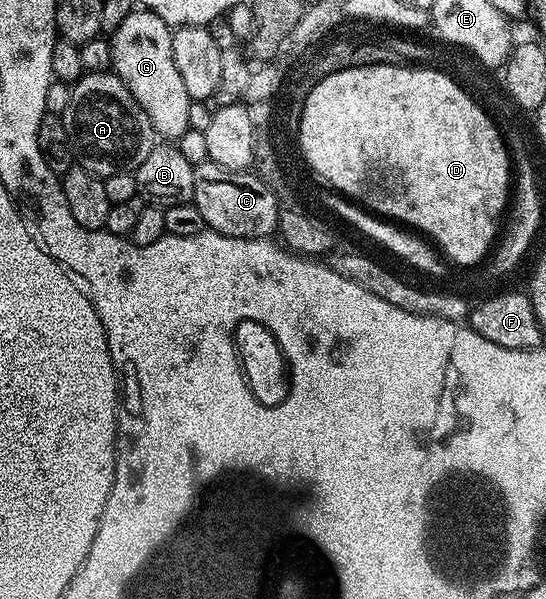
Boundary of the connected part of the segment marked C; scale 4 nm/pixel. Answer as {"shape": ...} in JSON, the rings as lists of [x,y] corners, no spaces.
{"shape":[[[210,160],[198,163],[195,167],[191,202],[198,207],[205,226],[211,232],[227,237],[257,239],[271,238],[277,232],[282,206],[263,178],[248,169],[231,170]]]}

